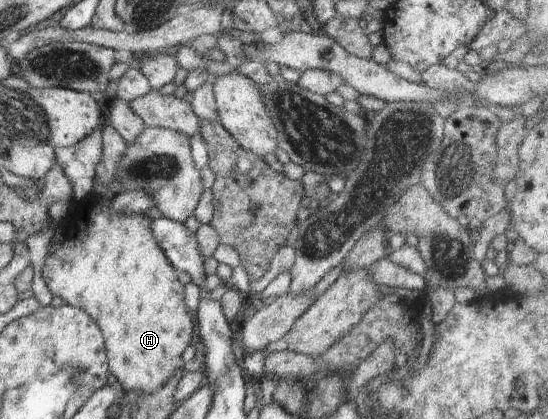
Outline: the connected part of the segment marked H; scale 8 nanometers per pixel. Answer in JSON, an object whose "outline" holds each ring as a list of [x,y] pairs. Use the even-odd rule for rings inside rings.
{"outline":[[[95,191],[88,198],[81,200],[78,204],[79,207],[69,210],[66,219],[60,224],[65,230],[63,233],[62,244],[58,246],[52,244],[48,247],[47,255],[42,267],[42,278],[45,285],[51,290],[51,293],[57,297],[61,297],[63,301],[67,301],[69,305],[82,309],[93,321],[99,326],[102,331],[104,339],[106,354],[108,357],[108,368],[110,372],[117,378],[117,381],[122,385],[125,391],[144,391],[145,394],[153,393],[157,388],[164,386],[164,383],[169,379],[170,375],[174,373],[177,368],[182,368],[184,363],[181,355],[188,345],[191,345],[196,339],[195,319],[191,312],[187,311],[184,301],[184,285],[179,282],[178,272],[171,265],[168,257],[163,253],[161,246],[152,234],[152,219],[148,218],[145,214],[131,212],[124,214],[123,212],[114,212],[110,208],[110,201],[101,200],[95,194]]]}

